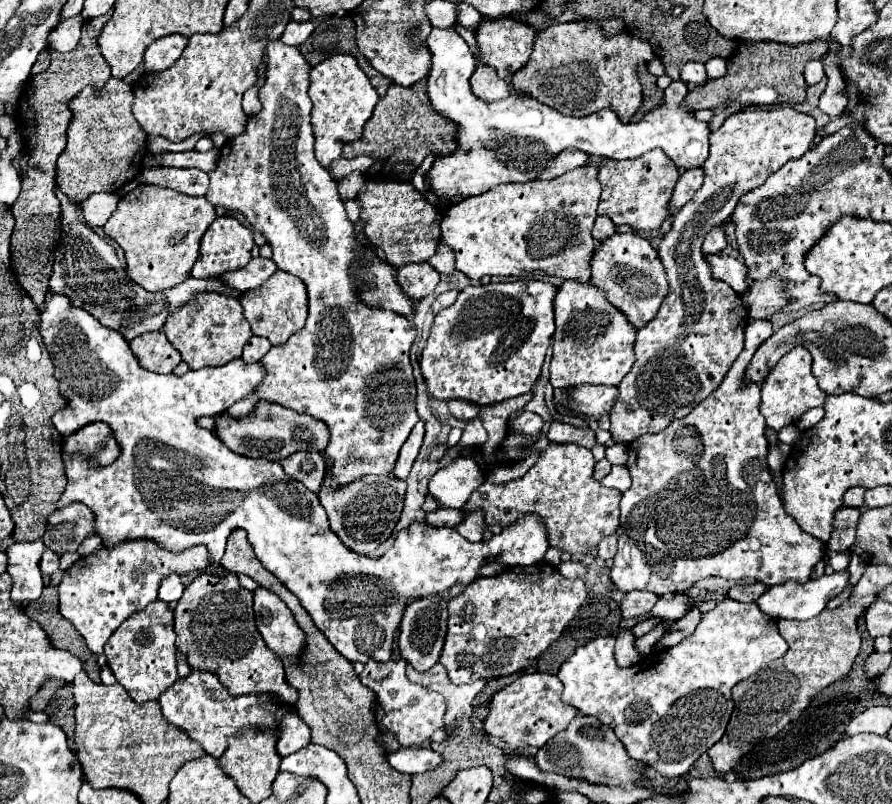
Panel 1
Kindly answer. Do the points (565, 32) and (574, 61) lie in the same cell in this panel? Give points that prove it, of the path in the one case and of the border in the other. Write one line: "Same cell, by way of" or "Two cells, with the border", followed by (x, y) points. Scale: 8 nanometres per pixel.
Same cell, by way of (563, 49)

